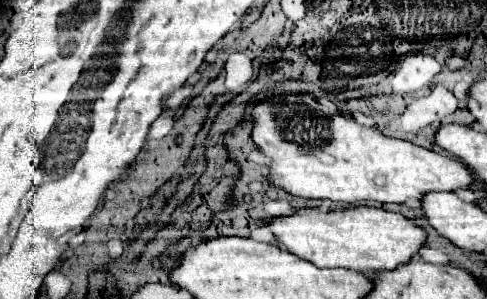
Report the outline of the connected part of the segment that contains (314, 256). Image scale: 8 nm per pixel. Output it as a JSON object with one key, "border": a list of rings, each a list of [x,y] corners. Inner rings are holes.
{"border":[[[372,206],[322,212],[320,208],[298,208],[296,214],[270,218],[266,226],[274,232],[280,248],[312,262],[318,268],[350,268],[356,272],[392,270],[408,262],[426,244],[426,232],[402,214]]]}

